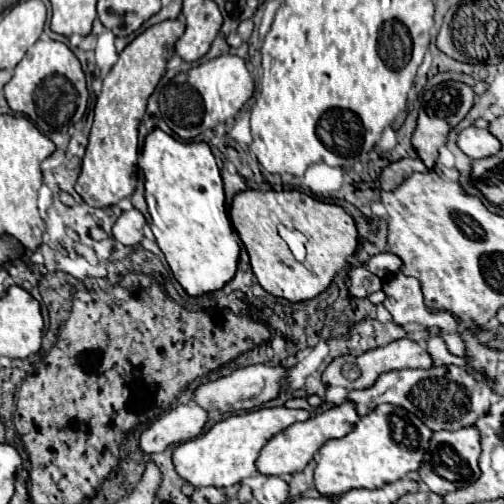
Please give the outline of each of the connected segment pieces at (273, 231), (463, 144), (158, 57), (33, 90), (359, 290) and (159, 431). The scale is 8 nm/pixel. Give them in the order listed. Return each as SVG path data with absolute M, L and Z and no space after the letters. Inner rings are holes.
M247 189L235 195L231 205L231 223L239 233L259 285L287 301L307 301L323 293L333 277L347 265L347 257L357 249L357 229L353 217L339 205L323 203L301 191L257 191ZM277 225L287 225L303 233L309 241L305 261L293 259L289 247L283 247Z
M467 127L459 133L457 137L457 147L469 157L469 159L483 159L489 155L495 155L501 145L499 141L487 131L487 129L477 129L477 127Z
M163 21L141 35L137 35L119 55L113 69L103 79L103 91L95 103L95 117L89 135L89 145L82 159L81 175L75 191L91 207L111 207L130 198L137 185L137 159L139 159L138 127L145 115L147 99L155 91L161 75L165 73L167 59L173 57L175 41L183 35L181 21Z
M39 39L17 63L13 79L5 85L5 99L15 113L33 121L41 133L63 133L69 129L79 103L87 103L87 85L81 63L65 43Z
M365 265L355 267L355 269L349 271L347 291L349 291L351 299L365 299L379 289L381 289L381 279L377 279L373 273L369 273L365 269Z
M179 405L155 419L139 437L139 449L147 455L161 453L173 443L197 437L207 421L207 411L199 405Z

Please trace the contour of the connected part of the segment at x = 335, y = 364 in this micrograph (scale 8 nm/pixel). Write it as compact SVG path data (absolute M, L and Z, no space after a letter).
M399 339L399 341L393 341L385 347L379 347L379 349L373 349L373 351L367 351L359 357L337 357L329 363L329 367L323 371L321 375L321 381L327 385L327 387L345 387L345 389L365 389L369 385L375 383L375 379L381 375L381 373L387 373L387 371L395 371L395 369L429 369L431 367L431 357L429 353L425 351L423 345L411 341L411 339Z

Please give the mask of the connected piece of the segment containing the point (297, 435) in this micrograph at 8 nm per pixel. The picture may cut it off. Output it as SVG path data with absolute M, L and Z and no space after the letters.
M341 403L313 419L307 419L303 423L295 423L291 427L287 427L285 431L277 433L271 441L267 441L267 445L263 447L259 461L257 461L257 471L261 475L293 475L305 469L305 465L313 459L313 455L317 453L317 449L333 437L343 437L347 435L355 423L359 421L359 415L355 413L353 403Z

